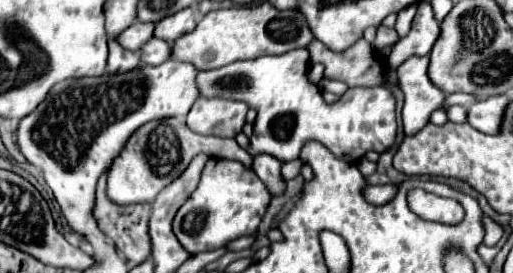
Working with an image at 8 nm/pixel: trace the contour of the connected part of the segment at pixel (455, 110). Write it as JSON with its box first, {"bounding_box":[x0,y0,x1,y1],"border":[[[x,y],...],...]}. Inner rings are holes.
{"bounding_box":[447,105,467,123],"border":[[[451,105],[451,107],[447,107],[447,117],[453,123],[465,123],[467,121],[467,109],[461,105]]]}

